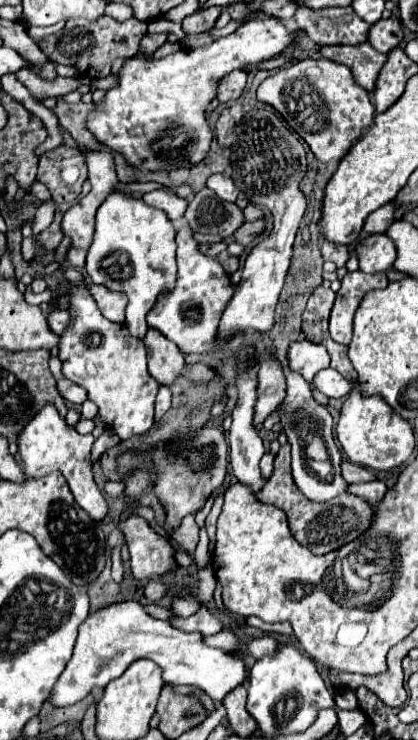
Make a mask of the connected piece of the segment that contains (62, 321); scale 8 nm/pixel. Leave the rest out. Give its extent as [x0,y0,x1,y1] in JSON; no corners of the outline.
[48,309,70,335]

